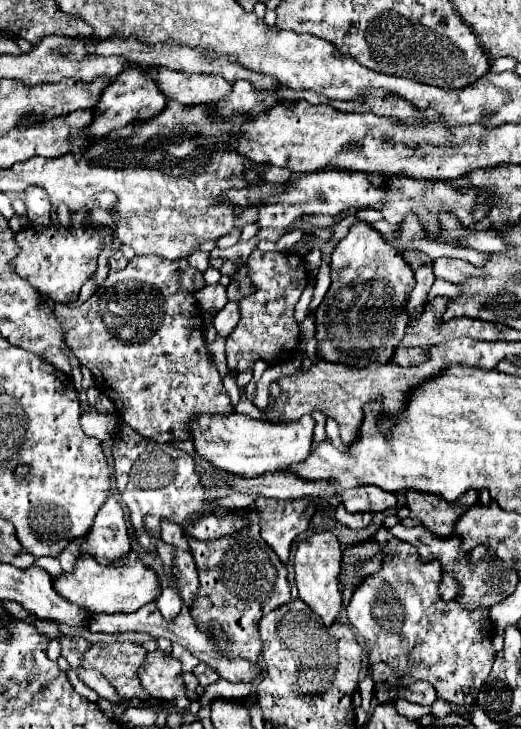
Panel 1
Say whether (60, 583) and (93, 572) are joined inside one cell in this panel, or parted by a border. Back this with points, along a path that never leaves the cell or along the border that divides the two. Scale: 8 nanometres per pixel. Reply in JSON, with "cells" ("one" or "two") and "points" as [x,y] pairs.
{"cells":"one","points":[[74,586]]}

